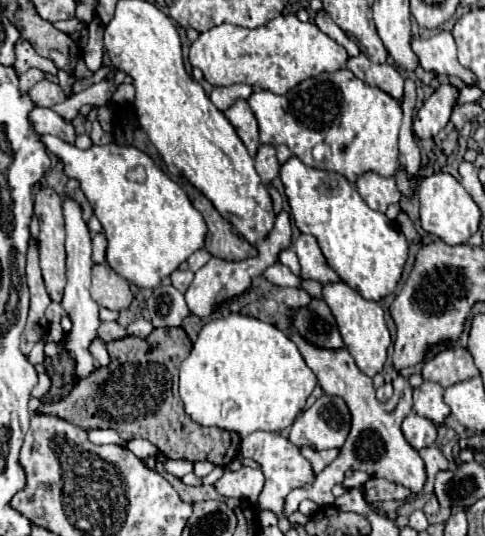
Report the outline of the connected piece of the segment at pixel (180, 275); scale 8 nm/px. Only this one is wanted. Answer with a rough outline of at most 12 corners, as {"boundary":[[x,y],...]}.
{"boundary":[[175,270],[171,284],[185,292],[193,280],[191,270]]}

